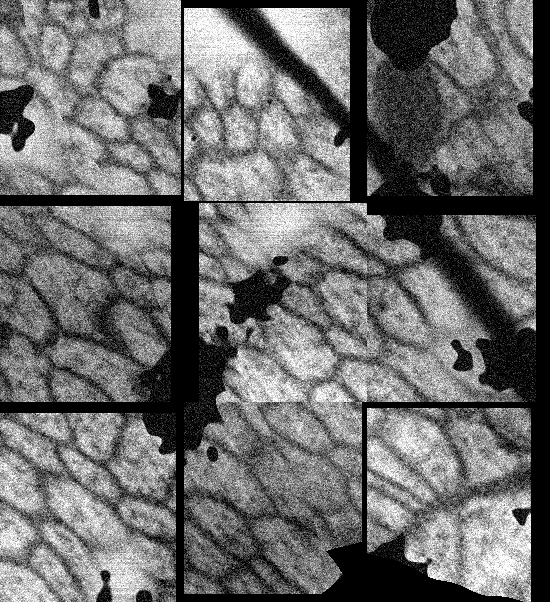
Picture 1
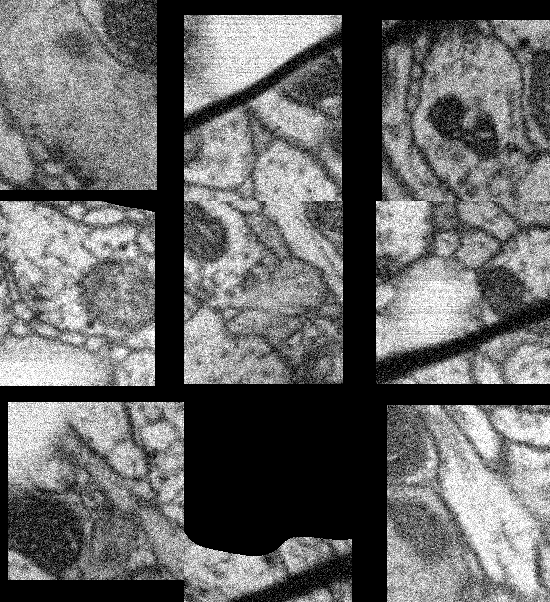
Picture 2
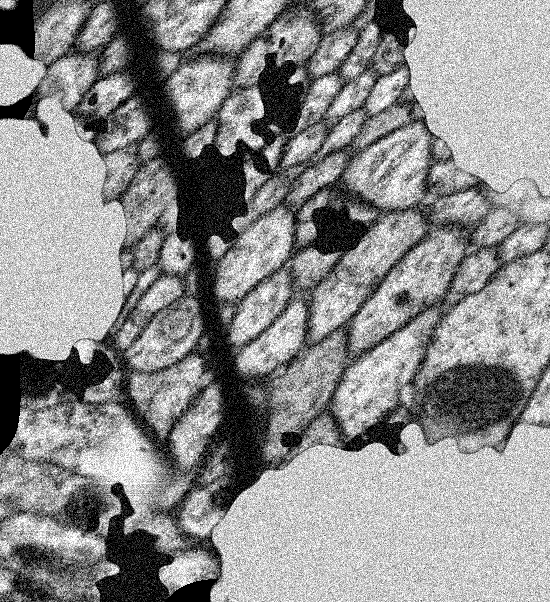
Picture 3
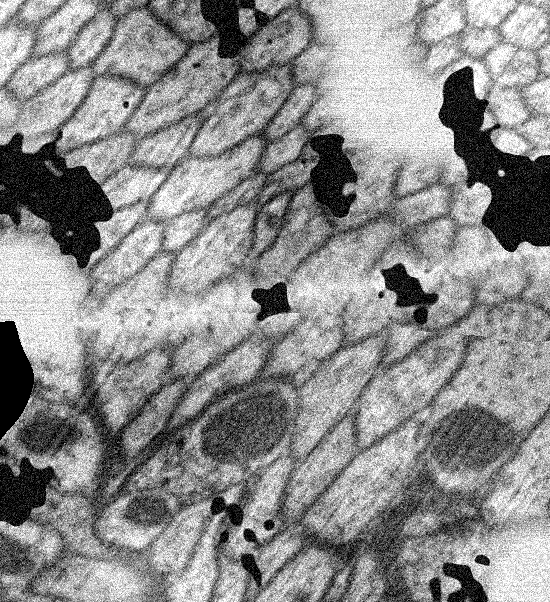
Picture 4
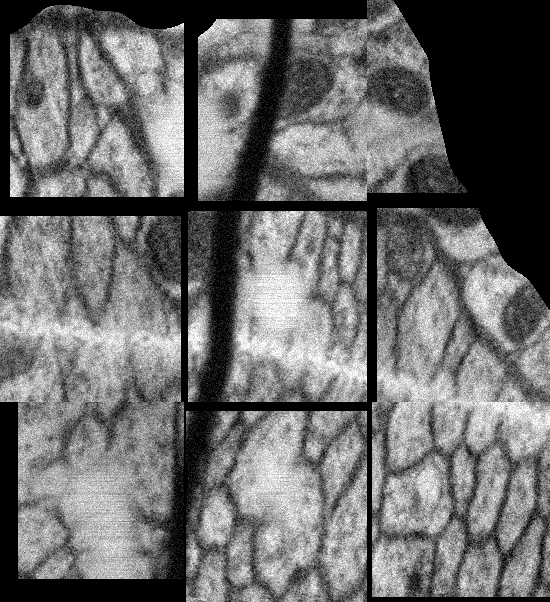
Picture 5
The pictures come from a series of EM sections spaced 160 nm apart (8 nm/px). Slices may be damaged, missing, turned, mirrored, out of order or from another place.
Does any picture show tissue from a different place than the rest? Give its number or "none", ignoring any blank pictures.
2

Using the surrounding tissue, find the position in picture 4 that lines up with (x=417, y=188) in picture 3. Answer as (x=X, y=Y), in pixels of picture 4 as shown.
(x=365, y=224)

